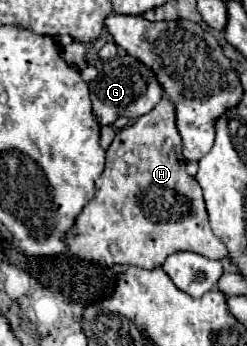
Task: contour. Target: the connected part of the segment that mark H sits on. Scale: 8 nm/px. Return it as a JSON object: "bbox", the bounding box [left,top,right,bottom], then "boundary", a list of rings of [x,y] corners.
{"bbox":[63,97,227,269],"boundary":[[[163,97],[153,111],[139,117],[133,125],[117,133],[117,137],[107,149],[105,171],[95,183],[95,197],[81,209],[73,227],[65,233],[63,241],[67,243],[67,251],[75,257],[85,261],[97,261],[107,267],[135,265],[141,269],[157,269],[165,263],[171,253],[177,251],[193,251],[209,259],[227,257],[225,245],[213,235],[209,227],[203,191],[199,183],[185,171],[185,159],[181,155],[181,137],[175,127],[173,103]]]}

